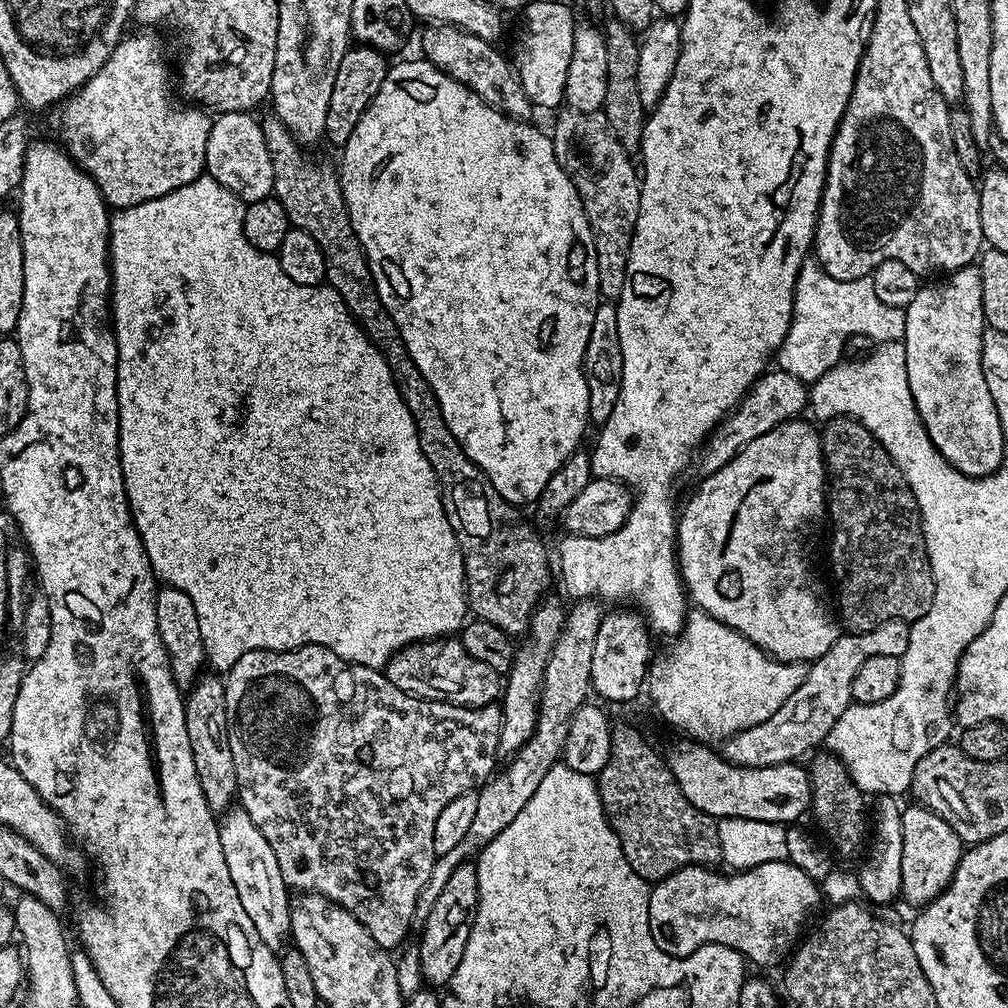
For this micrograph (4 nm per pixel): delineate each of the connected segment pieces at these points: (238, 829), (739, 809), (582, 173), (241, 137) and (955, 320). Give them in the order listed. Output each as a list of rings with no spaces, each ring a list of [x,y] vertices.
[[[243,806],[229,808],[227,812],[219,817],[218,823],[224,867],[230,870],[232,891],[238,894],[240,908],[246,910],[248,923],[254,926],[256,939],[260,940],[264,947],[273,950],[283,949],[292,931],[292,906],[290,903],[290,889],[282,878],[282,870],[278,870],[278,858],[274,858],[272,841],[262,838],[262,830],[258,830],[258,826],[254,826],[254,822],[250,822],[250,814],[246,814]]]
[[[700,742],[680,744],[672,753],[667,753],[668,769],[674,774],[682,794],[698,810],[717,817],[720,820],[746,818],[758,822],[770,822],[777,826],[795,825],[799,816],[809,811],[812,803],[812,783],[808,777],[808,768],[799,763],[779,764],[765,768],[743,768],[724,759],[719,751],[711,752],[711,747]]]
[[[564,110],[560,114],[556,125],[550,128],[554,154],[562,170],[566,170],[570,182],[574,182],[574,190],[578,190],[578,198],[590,222],[601,297],[605,301],[615,302],[620,299],[626,286],[630,242],[638,222],[641,177],[637,165],[636,168],[632,165],[633,157],[624,149],[622,142],[614,138],[603,111]]]
[[[221,112],[212,121],[210,138],[206,138],[207,175],[245,202],[273,195],[274,186],[274,162],[270,162],[270,150],[266,148],[264,125],[254,117],[252,112]]]
[[[976,266],[959,268],[956,272],[947,273],[937,284],[925,283],[917,290],[914,300],[904,309],[906,314],[906,330],[902,341],[906,350],[906,378],[910,382],[910,394],[914,394],[916,409],[920,415],[920,420],[926,426],[934,446],[950,462],[954,468],[957,468],[962,474],[967,476],[989,476],[990,473],[998,471],[1001,464],[1005,463],[1004,444],[1006,437],[1002,434],[1002,426],[998,422],[998,410],[994,406],[994,398],[990,398],[990,390],[986,386],[986,378],[982,370],[982,338],[986,331],[986,321],[984,319],[984,307],[982,306],[982,278],[980,269]]]

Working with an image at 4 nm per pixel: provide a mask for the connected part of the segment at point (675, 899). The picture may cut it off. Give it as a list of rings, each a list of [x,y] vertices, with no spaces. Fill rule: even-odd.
[[[784,858],[759,864],[756,868],[736,870],[728,875],[732,876],[719,876],[711,867],[691,864],[689,868],[680,868],[673,876],[651,885],[648,893],[650,934],[654,934],[658,950],[671,956],[689,956],[704,944],[721,944],[739,952],[745,961],[776,964],[797,947],[806,932],[804,923],[815,914],[820,904],[821,885]]]

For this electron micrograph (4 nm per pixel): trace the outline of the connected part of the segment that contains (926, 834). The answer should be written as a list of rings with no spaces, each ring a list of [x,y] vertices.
[[[905,807],[900,813],[902,818],[902,886],[900,887],[900,896],[906,903],[913,904],[913,909],[919,910],[944,893],[946,886],[958,870],[958,862],[964,857],[966,845],[958,838],[958,834],[954,834],[950,825],[942,818],[938,818],[938,814],[934,814],[929,808],[911,807]]]

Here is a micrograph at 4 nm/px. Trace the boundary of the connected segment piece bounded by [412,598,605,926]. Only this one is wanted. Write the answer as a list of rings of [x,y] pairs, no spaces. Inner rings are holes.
[[[592,598],[575,601],[571,606],[573,608],[569,607],[566,612],[564,629],[560,631],[560,637],[557,638],[552,654],[548,657],[544,682],[540,685],[540,701],[534,734],[530,734],[528,741],[516,752],[511,753],[509,760],[512,761],[505,768],[503,765],[491,777],[490,782],[476,792],[478,810],[474,810],[470,830],[466,830],[466,838],[462,838],[462,842],[458,842],[454,850],[436,857],[430,878],[416,903],[413,925],[423,925],[426,914],[430,914],[430,906],[434,906],[438,893],[446,887],[450,874],[454,874],[458,866],[467,864],[479,856],[484,847],[494,842],[494,838],[498,838],[498,834],[502,834],[502,830],[506,830],[506,826],[510,826],[510,822],[514,822],[514,818],[522,814],[526,802],[534,798],[534,790],[538,790],[542,778],[546,778],[546,774],[550,774],[552,767],[563,757],[574,714],[590,696],[592,687],[590,670],[594,662],[594,642],[598,642],[598,626],[605,617],[605,613],[600,612],[601,605]]]

